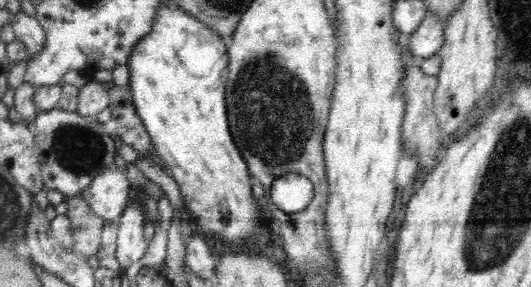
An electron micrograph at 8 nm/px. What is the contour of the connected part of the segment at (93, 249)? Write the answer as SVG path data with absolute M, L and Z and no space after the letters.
M81 194L65 198L68 205L66 216L71 220L73 247L71 251L83 255L85 259L96 255L105 220L99 217Z

